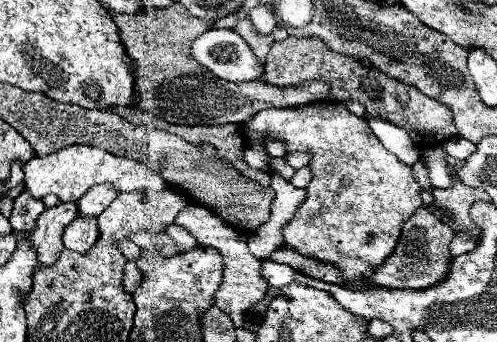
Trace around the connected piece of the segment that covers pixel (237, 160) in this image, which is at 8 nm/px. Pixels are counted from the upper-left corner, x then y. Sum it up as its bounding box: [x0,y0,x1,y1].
[155,118,271,186]

